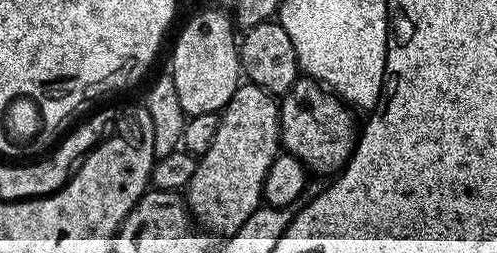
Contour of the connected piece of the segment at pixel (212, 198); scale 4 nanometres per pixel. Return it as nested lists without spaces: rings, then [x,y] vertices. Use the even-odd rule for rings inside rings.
[[[252,84],[244,85],[238,85],[234,89],[232,100],[220,111],[219,132],[215,132],[215,140],[209,151],[200,155],[195,176],[191,176],[187,187],[187,205],[194,219],[206,231],[218,230],[221,236],[235,233],[262,205],[265,177],[271,164],[277,159],[281,146],[281,108],[278,99],[263,88]]]

